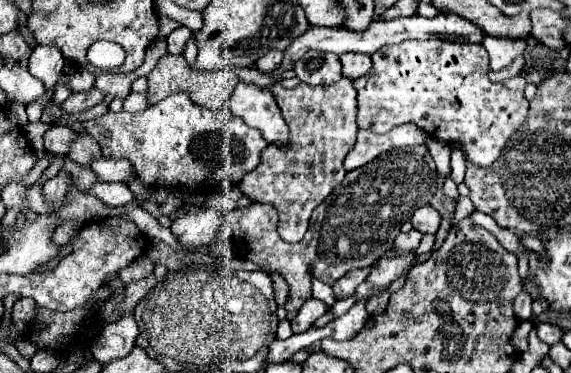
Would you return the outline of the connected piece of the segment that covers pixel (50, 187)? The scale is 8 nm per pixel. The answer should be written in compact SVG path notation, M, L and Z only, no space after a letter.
M60 172L58 176L46 180L46 182L42 184L44 202L46 202L46 204L52 204L52 202L64 200L64 196L66 196L66 184L68 184L68 174L66 174L66 172Z

